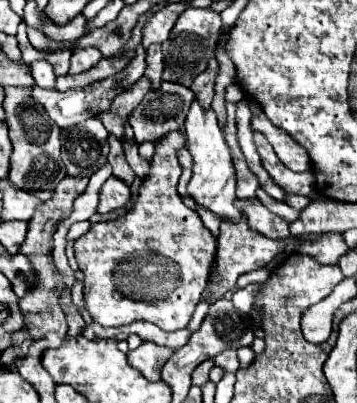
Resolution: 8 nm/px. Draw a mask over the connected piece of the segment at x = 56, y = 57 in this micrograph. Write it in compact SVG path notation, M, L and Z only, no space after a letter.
M53 51L53 53L39 53L39 57L47 59L53 69L55 69L55 75L65 75L69 71L69 57L71 57L71 51Z

